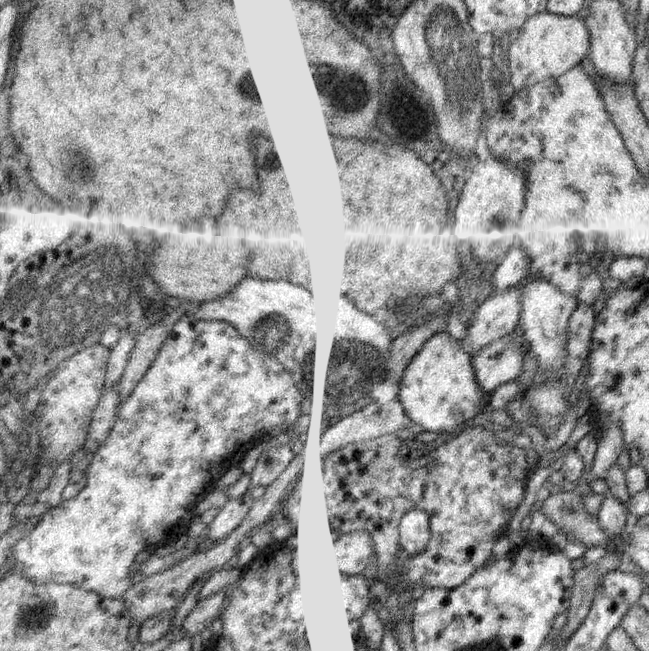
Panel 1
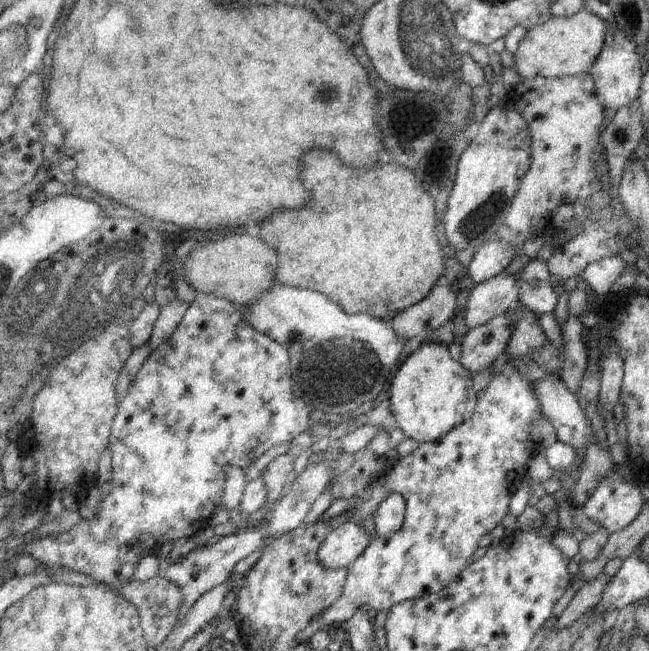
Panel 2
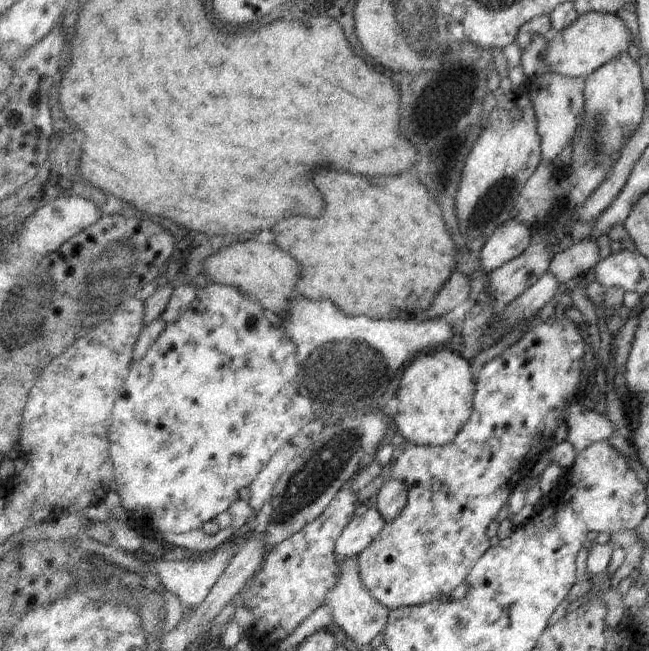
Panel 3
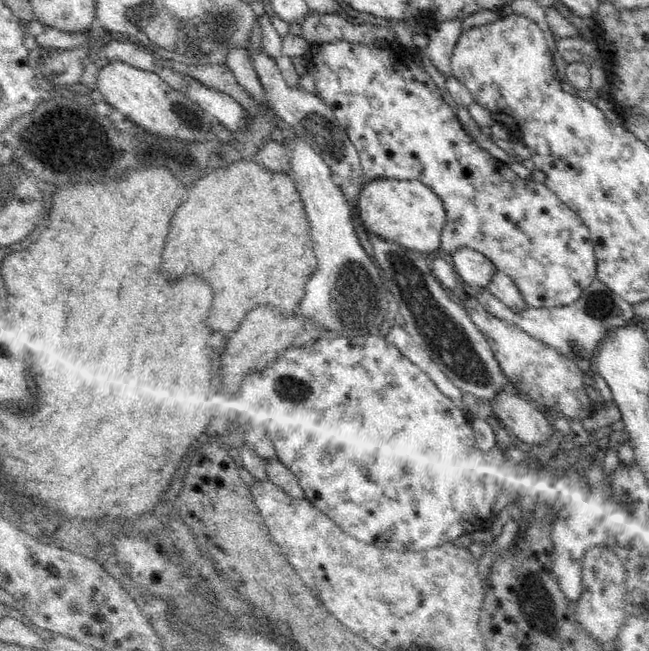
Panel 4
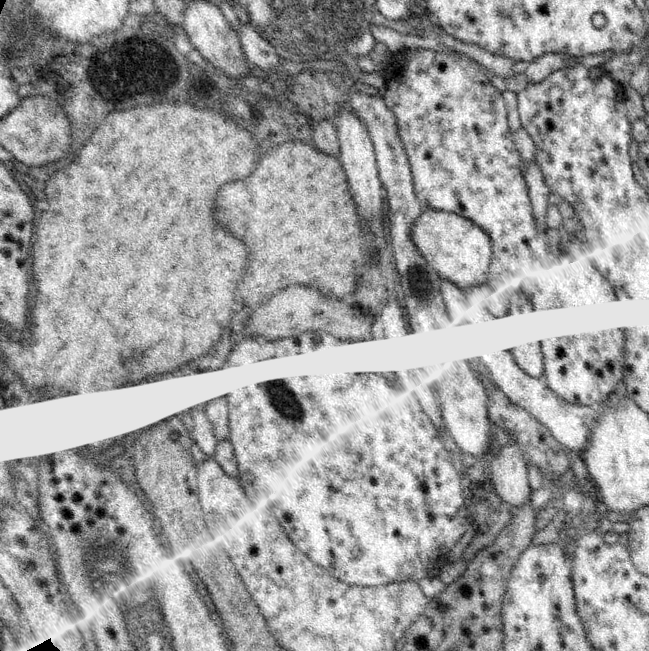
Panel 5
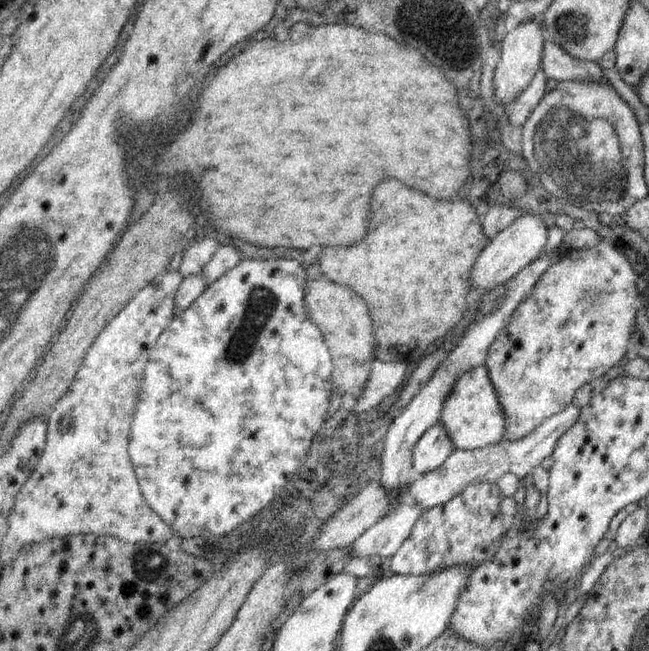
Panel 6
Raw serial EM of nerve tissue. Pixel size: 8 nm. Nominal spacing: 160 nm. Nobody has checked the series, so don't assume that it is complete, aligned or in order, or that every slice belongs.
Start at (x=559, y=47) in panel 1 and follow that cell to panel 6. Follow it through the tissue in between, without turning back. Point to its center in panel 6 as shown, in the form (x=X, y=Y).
(x=585, y=19)

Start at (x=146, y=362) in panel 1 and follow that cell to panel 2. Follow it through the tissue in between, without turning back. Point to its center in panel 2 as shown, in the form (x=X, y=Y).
(x=172, y=316)

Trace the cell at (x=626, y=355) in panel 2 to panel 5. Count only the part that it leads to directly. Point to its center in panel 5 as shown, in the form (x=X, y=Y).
(x=526, y=13)

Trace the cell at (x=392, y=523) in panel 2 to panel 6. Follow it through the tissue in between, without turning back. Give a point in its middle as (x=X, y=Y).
(x=436, y=446)

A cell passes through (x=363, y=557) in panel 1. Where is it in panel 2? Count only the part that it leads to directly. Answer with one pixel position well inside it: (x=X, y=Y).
(x=348, y=541)

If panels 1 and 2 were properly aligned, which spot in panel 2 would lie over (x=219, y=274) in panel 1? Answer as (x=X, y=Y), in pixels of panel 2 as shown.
(x=228, y=272)

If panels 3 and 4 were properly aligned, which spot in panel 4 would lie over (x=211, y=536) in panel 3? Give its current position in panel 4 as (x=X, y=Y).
(x=497, y=459)

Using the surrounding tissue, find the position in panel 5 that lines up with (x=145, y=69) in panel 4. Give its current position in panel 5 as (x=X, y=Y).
(x=235, y=34)

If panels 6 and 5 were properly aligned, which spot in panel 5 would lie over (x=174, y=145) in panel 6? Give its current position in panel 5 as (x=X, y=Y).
(x=81, y=335)

